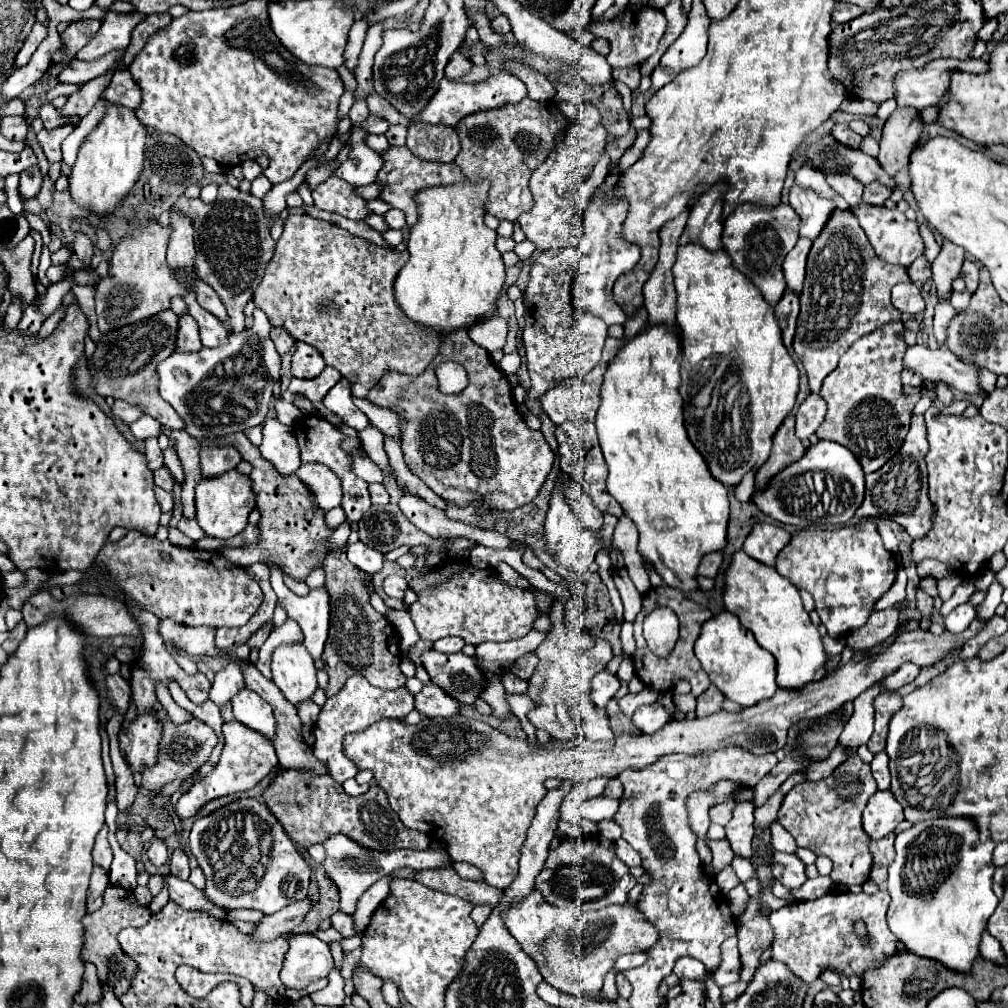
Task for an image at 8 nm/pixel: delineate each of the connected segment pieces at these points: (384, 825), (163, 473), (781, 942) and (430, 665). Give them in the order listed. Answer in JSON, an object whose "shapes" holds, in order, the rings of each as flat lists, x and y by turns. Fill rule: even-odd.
{"shapes":[[[283,771,277,775,263,793,265,805,279,819,285,833,303,847,311,847,315,843,327,841,327,837,335,833,343,833,365,849,373,851,399,851,399,849,427,849,431,839,425,833,407,829,395,811,391,809,385,791,371,783,369,791,351,797,343,791,337,781,331,781,329,775,313,777,303,771]],[[161,467,161,469,157,469,155,473,155,485,157,487,161,487,161,489,165,489,165,491,173,491,173,485,175,485,175,479,173,479,173,475,165,469,165,467]],[[829,891,819,899,797,901,795,905,773,911,769,917,769,923,775,931,771,957,787,963,791,971,805,983,813,983,825,969,859,977,863,975,863,969,883,965,883,961,895,955,899,949,897,937,889,931,885,919,889,901,891,897,887,891,877,891,875,895],[857,921,863,921,867,927,865,939,861,939,853,929]],[[429,649,423,651,421,661,431,675,431,681,463,705,473,705,483,691,483,673,479,671,475,659,461,651,445,655]]]}

